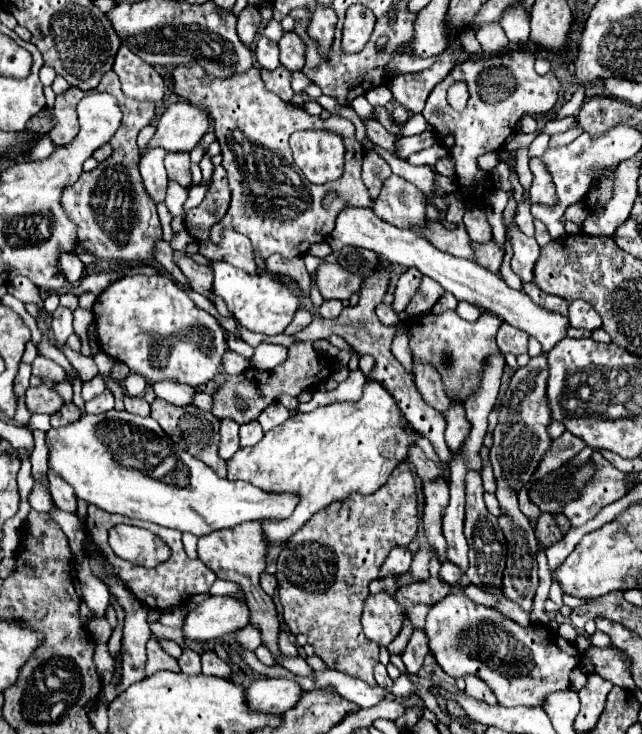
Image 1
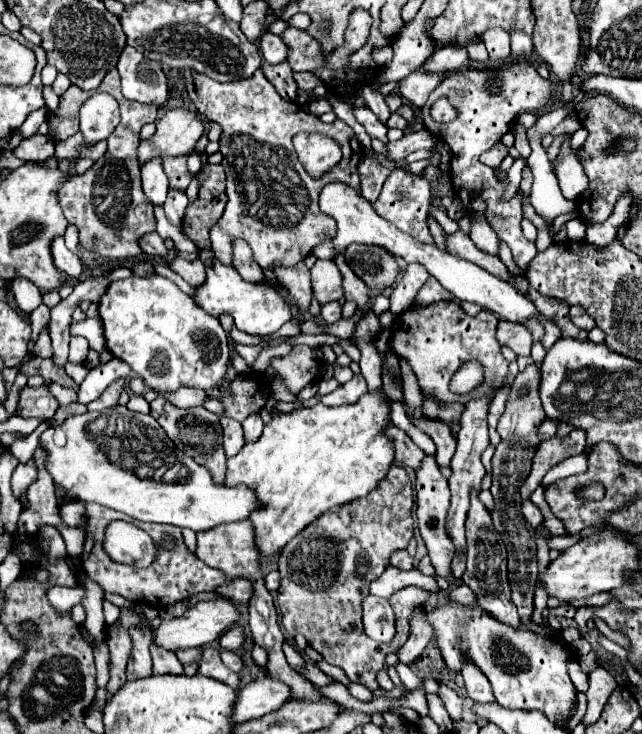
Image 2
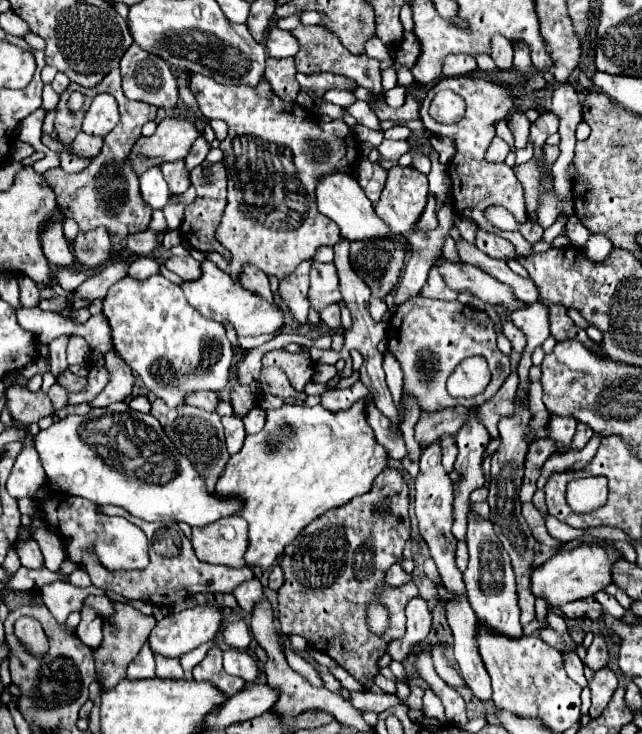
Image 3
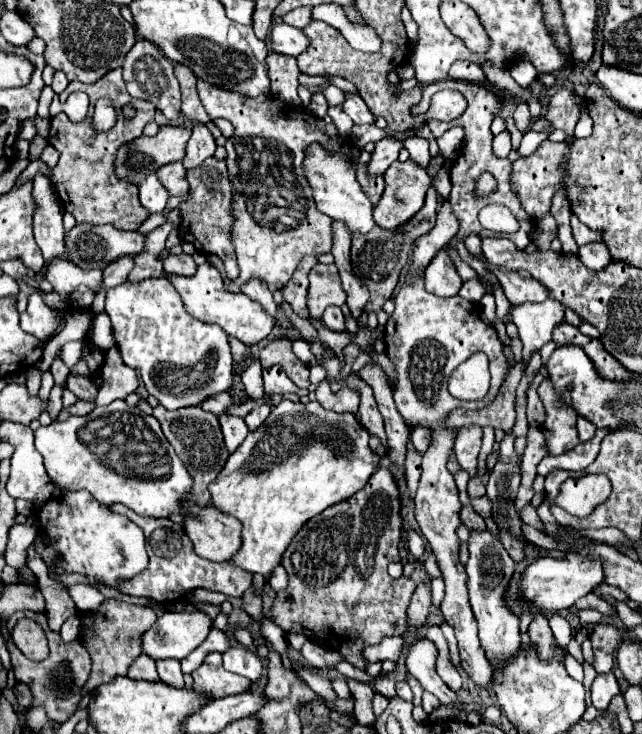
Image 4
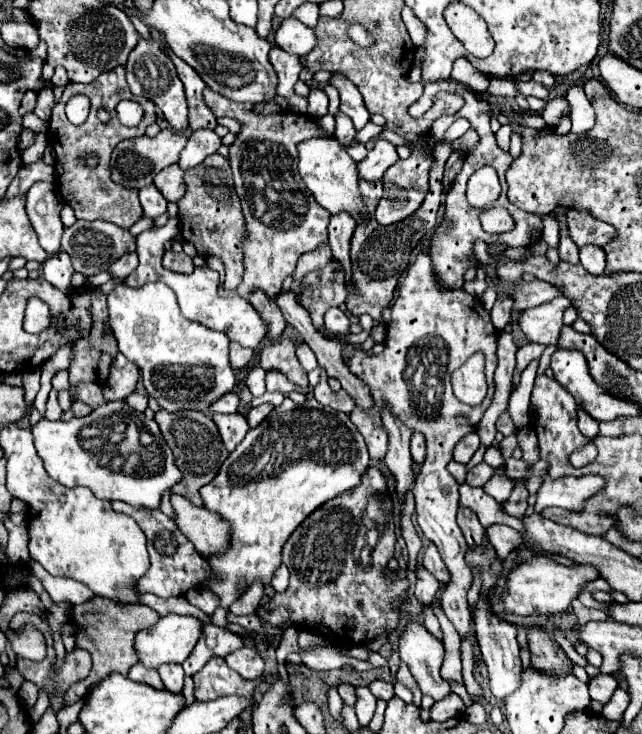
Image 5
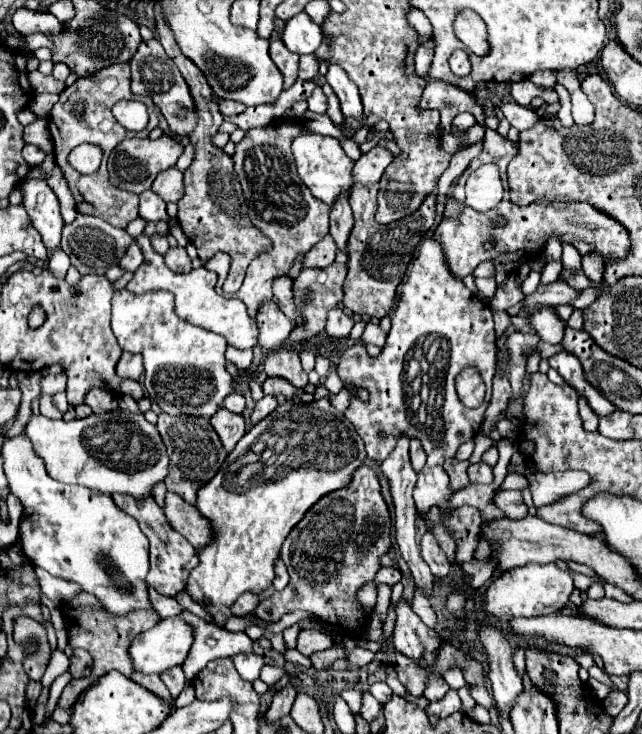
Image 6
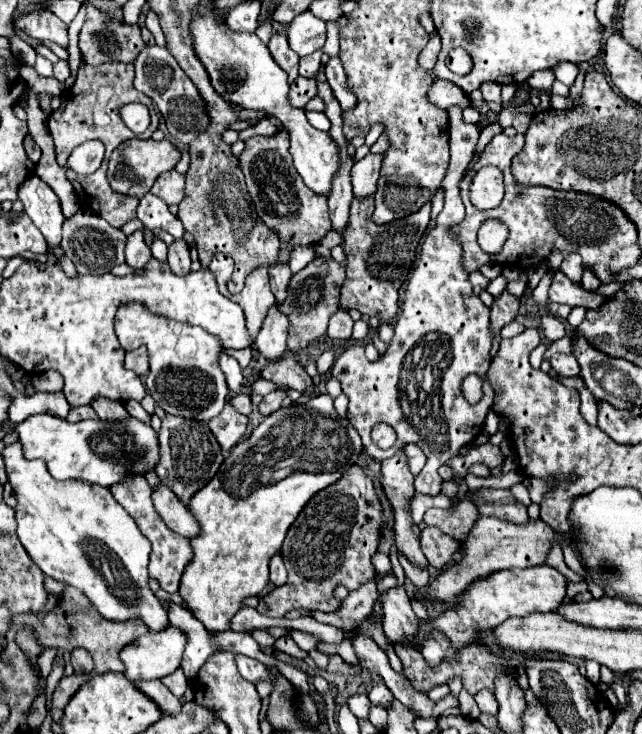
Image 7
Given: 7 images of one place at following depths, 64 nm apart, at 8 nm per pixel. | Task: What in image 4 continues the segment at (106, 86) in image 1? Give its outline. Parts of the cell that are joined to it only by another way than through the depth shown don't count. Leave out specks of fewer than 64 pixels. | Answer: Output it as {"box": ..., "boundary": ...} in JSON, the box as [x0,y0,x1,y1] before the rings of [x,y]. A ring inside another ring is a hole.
{"box":[50,70,156,230],"boundary":[[[112,70],[106,76],[102,76],[96,84],[80,84],[80,82],[70,82],[68,88],[60,94],[60,100],[64,102],[68,94],[74,90],[84,90],[89,98],[89,111],[84,120],[80,122],[70,122],[64,112],[60,112],[50,124],[50,144],[60,152],[58,164],[50,172],[50,182],[58,194],[58,200],[62,202],[64,212],[70,212],[78,224],[88,222],[88,224],[112,224],[118,230],[136,230],[150,214],[148,210],[140,204],[138,200],[138,186],[132,184],[130,180],[120,180],[114,172],[114,158],[120,146],[130,144],[142,134],[142,128],[154,120],[156,108],[152,102],[136,100],[126,92],[124,80],[122,80],[122,70]],[[98,98],[110,98],[114,106],[120,110],[118,122],[112,130],[108,132],[94,132],[92,130],[92,108]],[[124,106],[132,106],[136,114],[132,118],[126,118],[122,114]]]}

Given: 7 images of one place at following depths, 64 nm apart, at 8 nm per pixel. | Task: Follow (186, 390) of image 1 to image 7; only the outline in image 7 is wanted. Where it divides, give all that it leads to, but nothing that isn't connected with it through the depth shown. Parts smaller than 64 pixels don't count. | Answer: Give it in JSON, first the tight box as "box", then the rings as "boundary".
{"box":[230,394,252,416],"boundary":[[[236,394],[236,396],[232,396],[230,398],[230,404],[236,410],[240,410],[242,414],[246,414],[246,416],[252,412],[252,404],[250,404],[250,396],[248,394]]]}

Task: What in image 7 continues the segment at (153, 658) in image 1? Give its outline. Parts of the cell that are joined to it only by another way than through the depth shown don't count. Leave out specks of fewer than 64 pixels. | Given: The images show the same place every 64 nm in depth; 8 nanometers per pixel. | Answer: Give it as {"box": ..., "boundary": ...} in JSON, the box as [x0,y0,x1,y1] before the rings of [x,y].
{"box":[162,668,188,698],"boundary":[[[178,668],[176,672],[172,672],[172,674],[164,676],[164,678],[162,678],[162,682],[168,686],[168,690],[170,690],[176,698],[182,698],[182,694],[184,694],[184,690],[186,690],[186,686],[188,686],[186,676],[184,676],[182,668]]]}

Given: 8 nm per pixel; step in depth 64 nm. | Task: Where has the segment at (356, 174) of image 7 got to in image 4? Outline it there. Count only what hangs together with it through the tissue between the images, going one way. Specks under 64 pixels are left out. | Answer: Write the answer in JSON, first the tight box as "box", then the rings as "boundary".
{"box":[368,138,402,174],"boundary":[[[382,138],[376,142],[376,148],[372,152],[372,160],[368,162],[368,174],[384,174],[388,166],[398,160],[398,154],[402,150],[402,142],[392,140],[392,138]]]}

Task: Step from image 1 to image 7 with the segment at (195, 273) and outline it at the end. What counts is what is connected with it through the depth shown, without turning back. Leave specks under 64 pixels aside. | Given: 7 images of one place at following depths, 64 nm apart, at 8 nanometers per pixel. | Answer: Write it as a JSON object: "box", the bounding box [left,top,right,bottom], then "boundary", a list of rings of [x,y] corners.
{"box":[168,240,190,276],"boundary":[[[176,240],[172,246],[168,246],[168,264],[170,264],[170,270],[178,276],[184,276],[190,272],[190,252],[184,240]]]}

